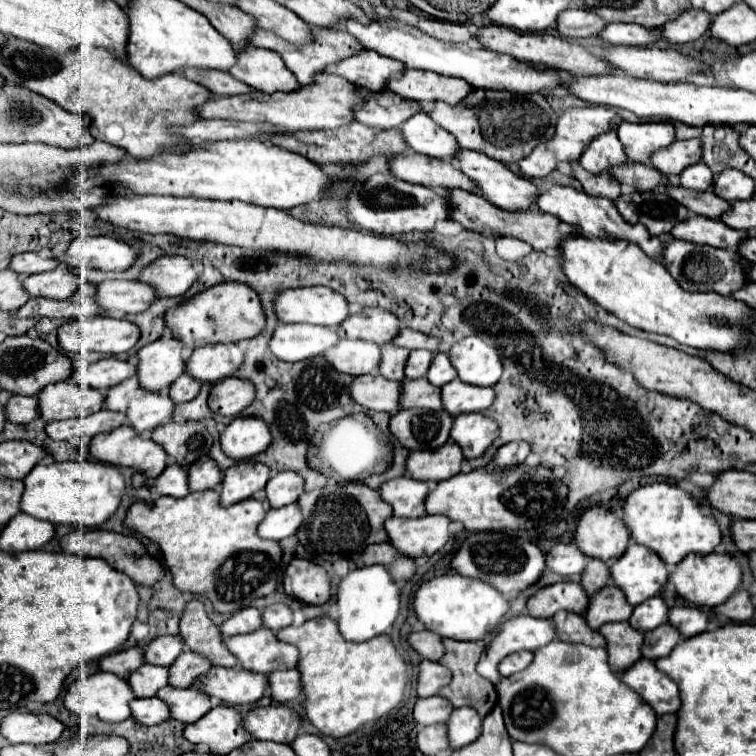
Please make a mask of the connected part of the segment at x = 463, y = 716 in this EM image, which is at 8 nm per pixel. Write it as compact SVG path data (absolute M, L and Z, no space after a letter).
M460 707L454 709L448 719L448 741L452 749L460 749L464 745L470 745L480 737L482 731L482 717L478 711L472 711L472 707Z

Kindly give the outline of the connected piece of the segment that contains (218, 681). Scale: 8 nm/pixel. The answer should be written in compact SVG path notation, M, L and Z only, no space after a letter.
M212 667L202 679L202 691L218 697L226 705L256 703L268 689L268 675L248 671L244 667Z

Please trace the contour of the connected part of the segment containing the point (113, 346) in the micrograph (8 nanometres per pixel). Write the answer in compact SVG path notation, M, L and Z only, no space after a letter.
M94 317L88 321L68 321L58 327L58 343L68 353L96 351L118 355L130 351L138 339L138 325L126 319Z

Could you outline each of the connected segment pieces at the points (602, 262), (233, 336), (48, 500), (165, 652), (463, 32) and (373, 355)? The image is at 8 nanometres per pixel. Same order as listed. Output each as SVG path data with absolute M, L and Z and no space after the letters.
M582 233L566 235L560 241L558 259L562 273L576 289L628 325L648 333L668 335L682 345L702 351L734 351L750 343L748 337L736 329L738 323L748 319L748 305L716 293L684 291L672 275L668 275L668 269L662 263L648 257L632 241L590 237Z
M226 281L168 309L166 325L172 329L174 337L184 341L188 349L196 349L210 343L238 343L260 335L266 327L266 313L260 303L260 295L256 295L252 287L240 281Z
M64 461L52 465L36 465L28 473L28 479L24 479L24 483L26 489L20 501L22 511L54 525L68 523L100 527L116 513L126 493L124 475L120 473L120 469L100 461Z
M180 635L174 637L156 637L152 643L146 645L144 649L144 659L146 663L152 665L164 665L170 667L184 651L184 641Z
M418 15L418 25L416 27L420 31L436 37L436 39L444 39L444 41L452 41L452 43L470 43L470 41L474 41L474 33L466 25L456 25L456 23L438 21L438 19Z
M344 339L324 353L324 359L338 371L352 377L376 373L380 367L380 347L368 341Z

